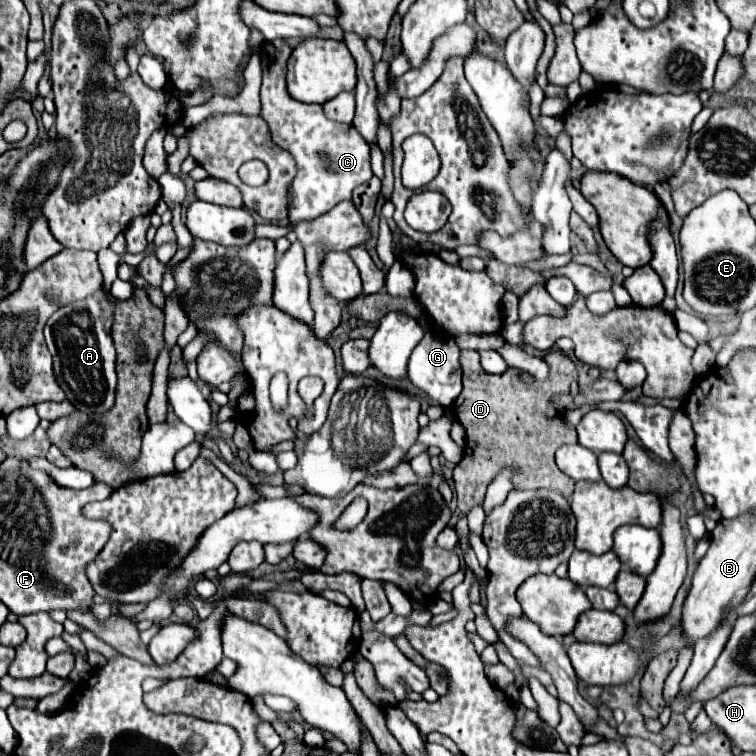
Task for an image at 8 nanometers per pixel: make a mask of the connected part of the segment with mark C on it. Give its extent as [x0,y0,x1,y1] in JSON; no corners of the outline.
[260,40,372,220]

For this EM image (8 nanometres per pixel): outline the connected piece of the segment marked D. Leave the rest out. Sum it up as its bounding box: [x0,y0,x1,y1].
[452,350,576,514]

